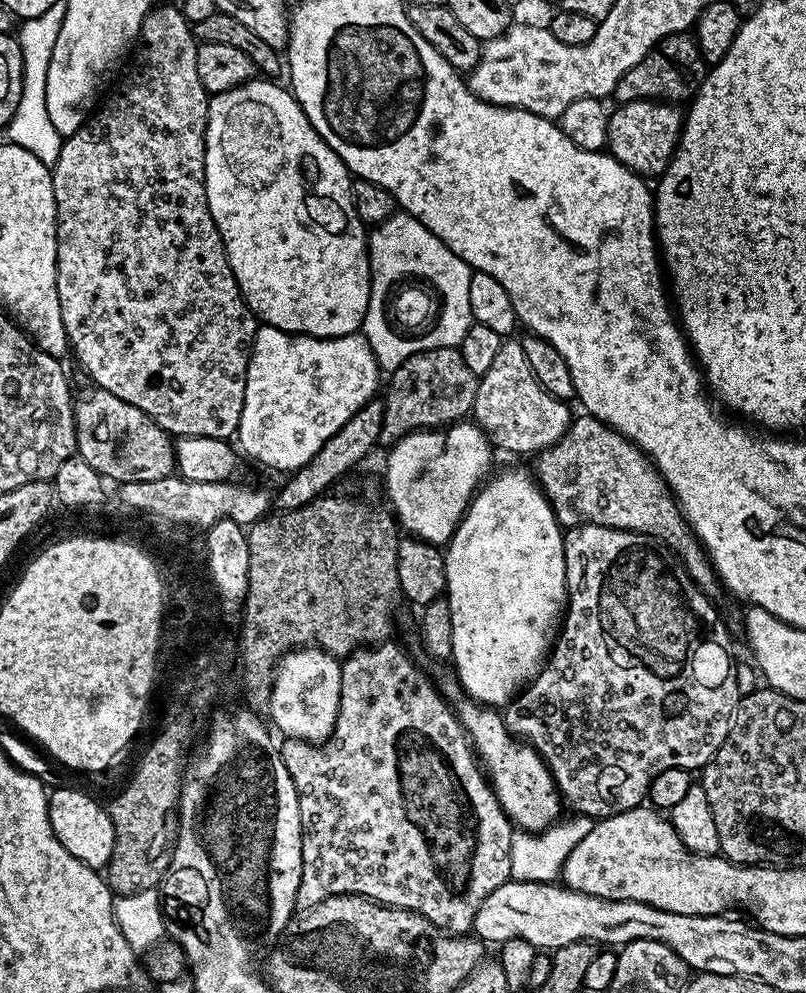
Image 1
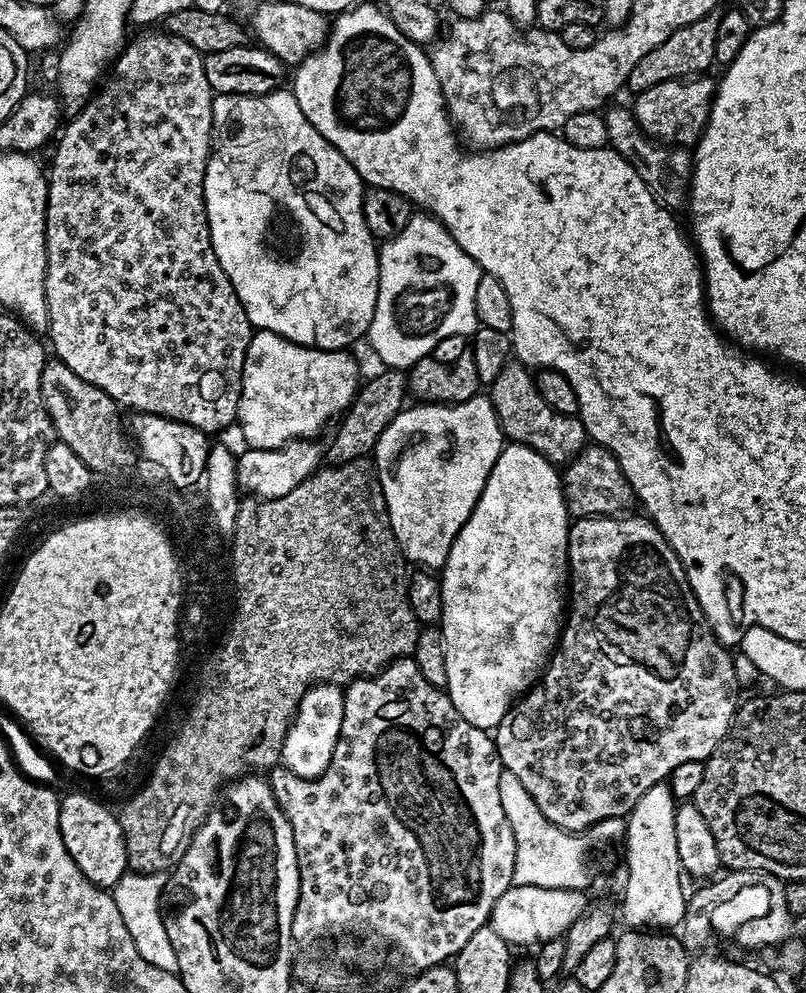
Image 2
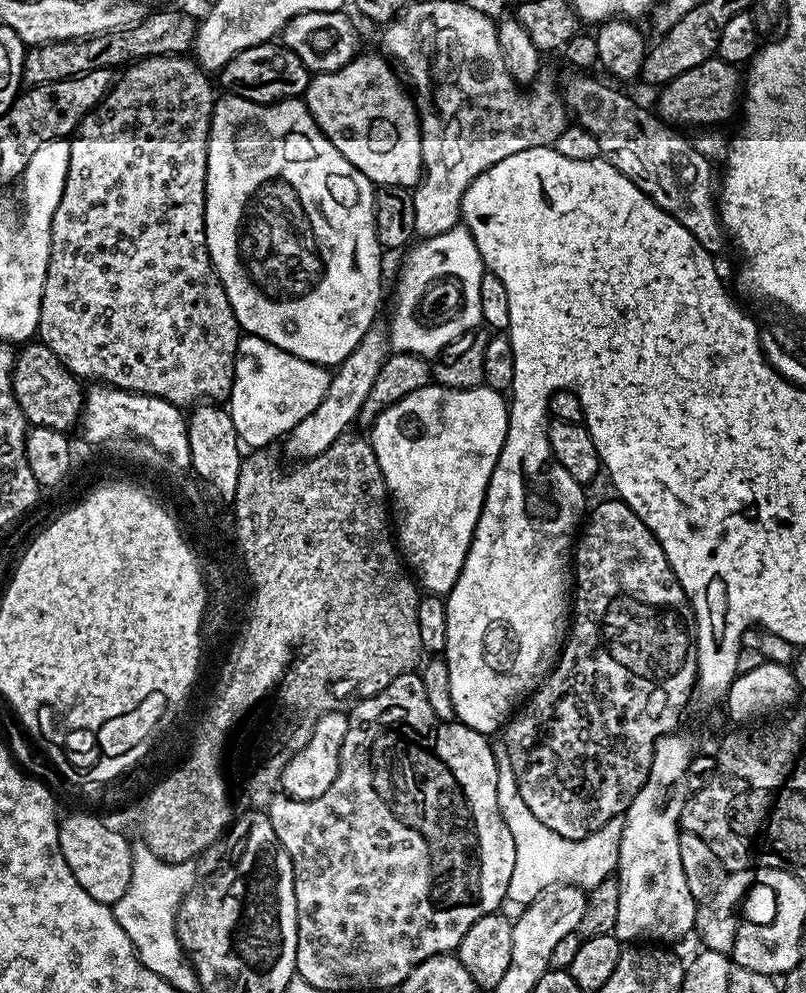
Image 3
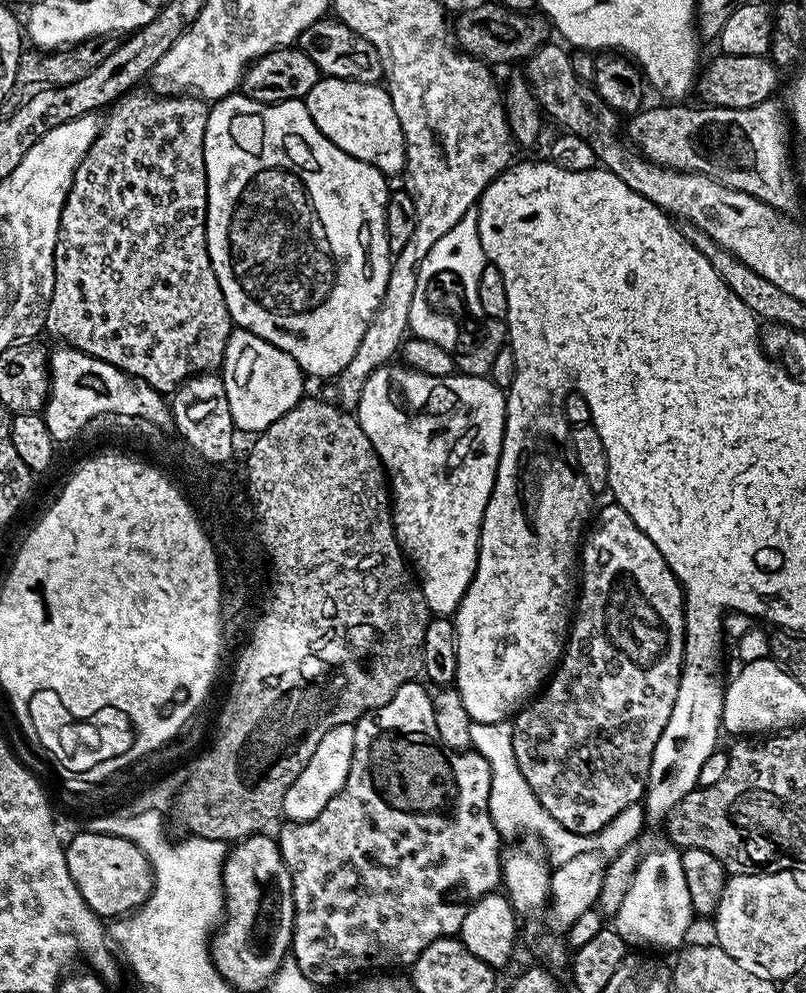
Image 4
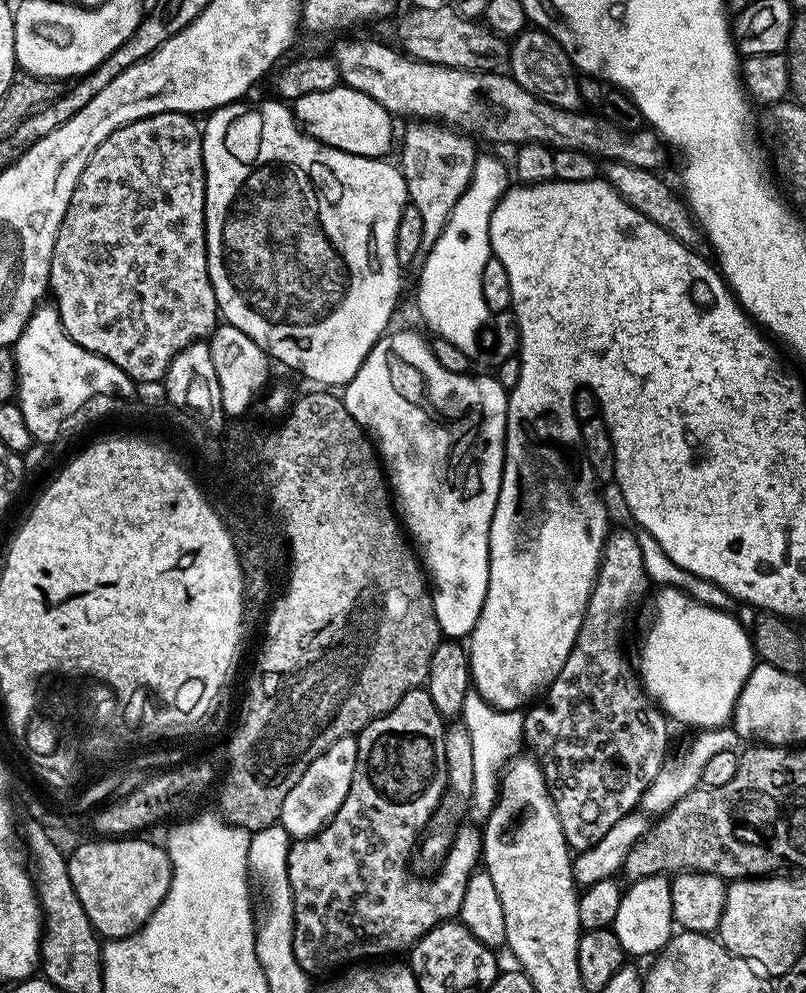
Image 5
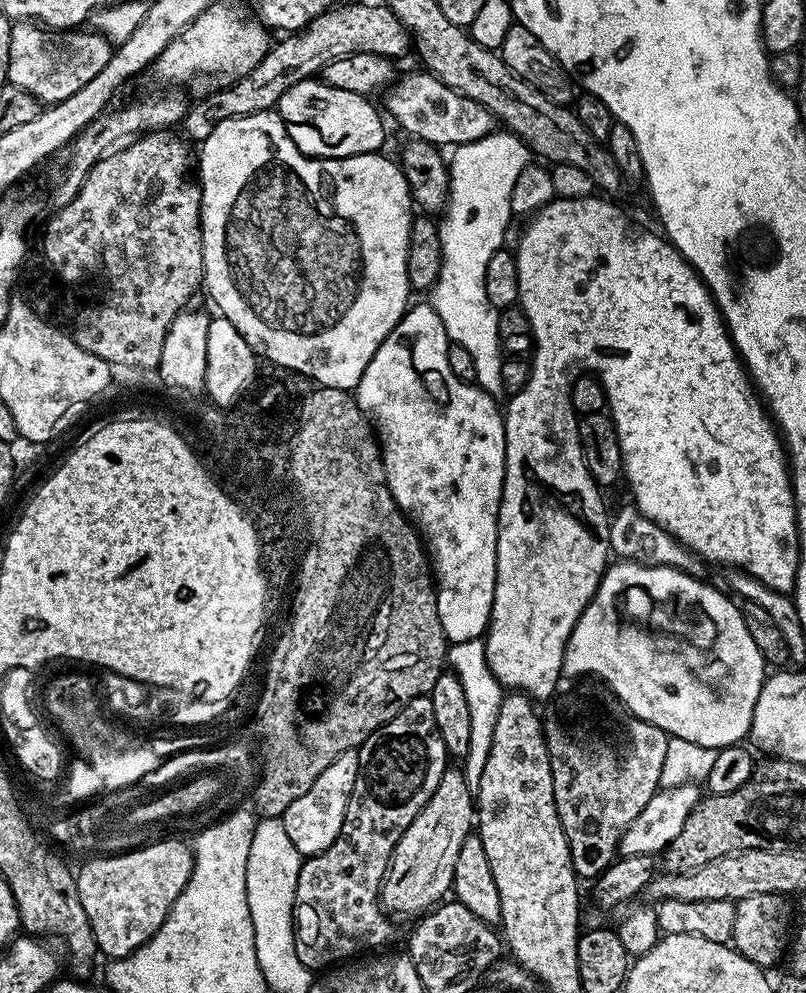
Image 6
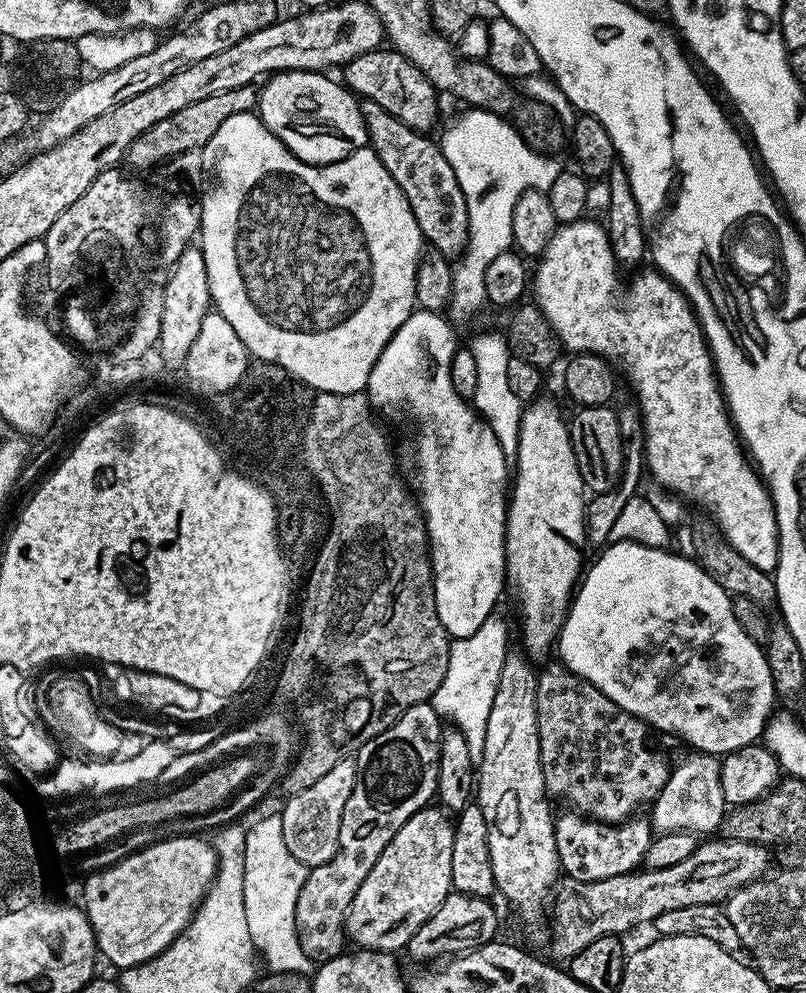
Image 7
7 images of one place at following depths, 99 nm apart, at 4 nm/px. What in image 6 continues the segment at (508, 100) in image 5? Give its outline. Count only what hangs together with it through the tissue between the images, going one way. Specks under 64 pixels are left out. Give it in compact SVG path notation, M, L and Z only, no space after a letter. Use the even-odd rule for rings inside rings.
M427 70L408 72L387 89L383 107L387 115L397 120L409 133L409 137L425 140L428 144L459 146L478 142L497 131L498 121L486 106L460 95L450 86L443 84L437 76Z

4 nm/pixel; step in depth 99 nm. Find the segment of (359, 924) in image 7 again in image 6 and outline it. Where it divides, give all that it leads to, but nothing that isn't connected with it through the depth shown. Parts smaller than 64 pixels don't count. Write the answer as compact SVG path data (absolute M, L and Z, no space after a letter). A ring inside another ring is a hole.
M463 767L445 768L434 794L430 794L426 806L422 806L397 842L388 873L380 885L380 903L389 913L416 918L449 895L458 850L462 850L462 842L466 842L474 828L474 788L467 779Z

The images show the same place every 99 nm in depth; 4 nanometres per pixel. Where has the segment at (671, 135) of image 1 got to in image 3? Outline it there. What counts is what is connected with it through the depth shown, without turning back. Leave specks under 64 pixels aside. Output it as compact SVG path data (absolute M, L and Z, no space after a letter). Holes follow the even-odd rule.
M713 58L694 66L694 70L686 70L686 74L678 74L678 78L663 85L659 92L660 97L657 98L654 108L665 125L681 126L680 124L685 124L688 128L704 130L709 126L720 126L723 120L731 118L735 108L737 111L742 100L742 72L735 64L727 64L724 60Z

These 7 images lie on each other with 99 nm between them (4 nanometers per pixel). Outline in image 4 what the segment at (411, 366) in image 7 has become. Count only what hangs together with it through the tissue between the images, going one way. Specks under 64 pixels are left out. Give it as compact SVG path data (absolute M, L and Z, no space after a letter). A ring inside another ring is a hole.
M389 362L383 368L374 370L374 374L370 374L370 378L362 390L362 398L354 409L356 421L360 423L362 430L366 430L366 438L370 438L374 450L380 455L380 461L383 462L387 475L390 477L392 525L396 531L396 541L400 544L401 552L411 561L418 573L420 594L426 598L429 613L440 618L448 618L455 613L456 607L462 602L462 598L474 578L478 546L480 545L480 527L486 510L486 502L490 498L492 487L496 481L496 467L500 461L500 451L504 441L505 411L505 389L499 388L497 384L489 382L483 376L453 374L446 377L431 377L428 373L418 372L396 362Z

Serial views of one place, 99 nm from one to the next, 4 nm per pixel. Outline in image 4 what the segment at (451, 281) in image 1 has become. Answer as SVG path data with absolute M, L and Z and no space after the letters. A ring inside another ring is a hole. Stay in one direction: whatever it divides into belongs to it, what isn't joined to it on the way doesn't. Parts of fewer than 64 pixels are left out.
M470 211L460 219L458 226L454 226L454 230L450 230L450 234L442 234L442 238L438 238L438 242L434 242L434 250L430 250L430 254L426 254L426 258L418 270L418 286L414 290L414 302L410 302L408 327L411 335L418 339L424 339L426 342L436 343L444 349L455 349L455 344L460 340L460 323L470 319L471 316L479 317L481 315L478 302L478 278L482 274L485 263L482 242L478 234L476 212ZM444 270L454 270L462 276L462 280L468 288L470 300L446 300L446 312L440 310L440 316L434 316L424 306L424 288L426 288L426 280L434 272L444 272Z

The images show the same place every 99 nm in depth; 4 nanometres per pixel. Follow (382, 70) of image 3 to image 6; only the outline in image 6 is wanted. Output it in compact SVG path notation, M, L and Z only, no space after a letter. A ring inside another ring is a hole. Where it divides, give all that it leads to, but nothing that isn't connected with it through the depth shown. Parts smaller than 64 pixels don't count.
M313 78L290 86L290 90L282 94L278 111L294 146L298 146L300 152L306 156L319 156L321 160L341 160L383 149L385 117L372 102L367 96L332 88Z

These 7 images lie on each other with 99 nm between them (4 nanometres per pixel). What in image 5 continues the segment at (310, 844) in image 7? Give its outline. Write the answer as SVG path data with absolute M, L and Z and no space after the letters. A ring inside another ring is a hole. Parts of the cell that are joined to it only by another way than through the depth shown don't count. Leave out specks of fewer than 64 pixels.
M356 736L338 738L334 746L330 746L314 762L310 762L310 770L302 774L298 786L286 794L286 802L282 802L282 814L278 821L288 835L304 840L308 836L315 836L321 832L331 820L333 814L346 802L346 794L352 785L354 778L354 766L356 765Z

